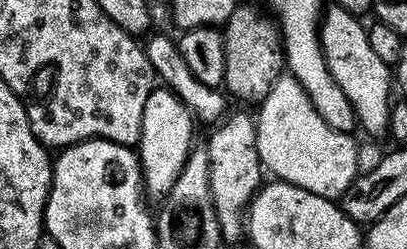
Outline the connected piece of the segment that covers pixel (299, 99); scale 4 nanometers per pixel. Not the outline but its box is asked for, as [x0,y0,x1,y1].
[255,76,359,199]

